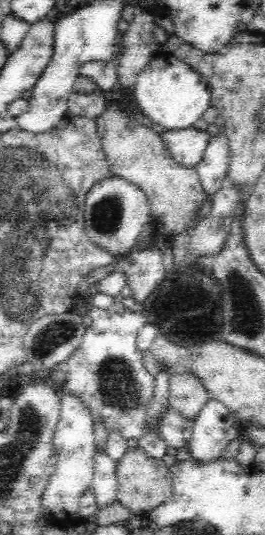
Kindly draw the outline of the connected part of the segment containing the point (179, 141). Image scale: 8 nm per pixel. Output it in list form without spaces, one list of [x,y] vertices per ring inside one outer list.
[[[198,129],[168,130],[162,133],[166,146],[169,147],[172,157],[183,166],[195,168],[204,157],[206,147],[212,141],[210,131]]]

